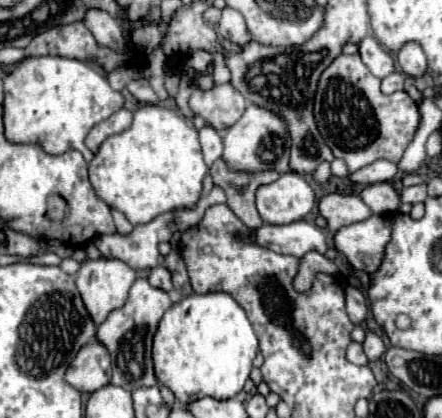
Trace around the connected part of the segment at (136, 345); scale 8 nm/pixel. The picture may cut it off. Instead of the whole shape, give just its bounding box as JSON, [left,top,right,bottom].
[97,279,173,391]

